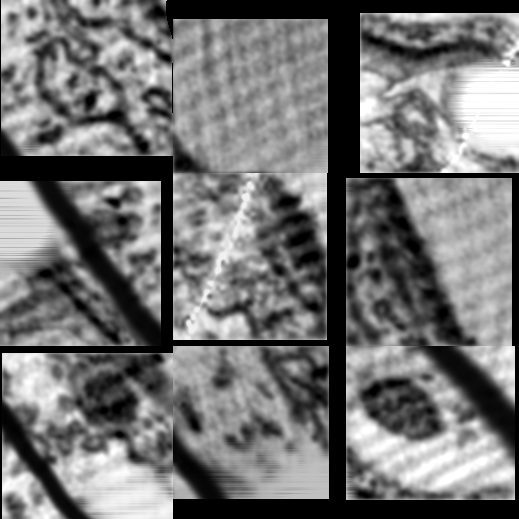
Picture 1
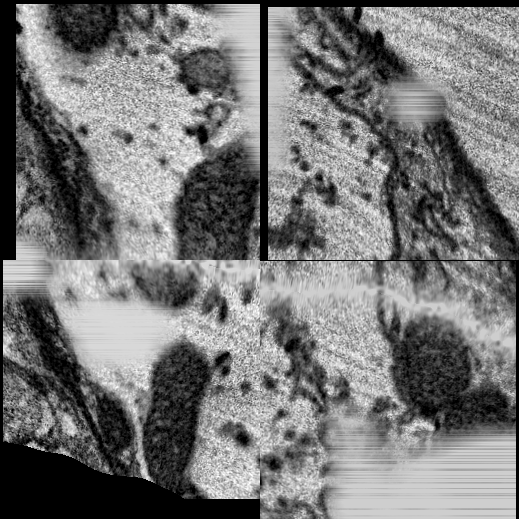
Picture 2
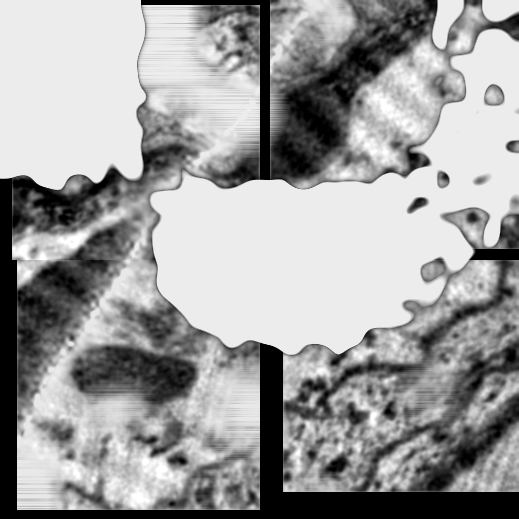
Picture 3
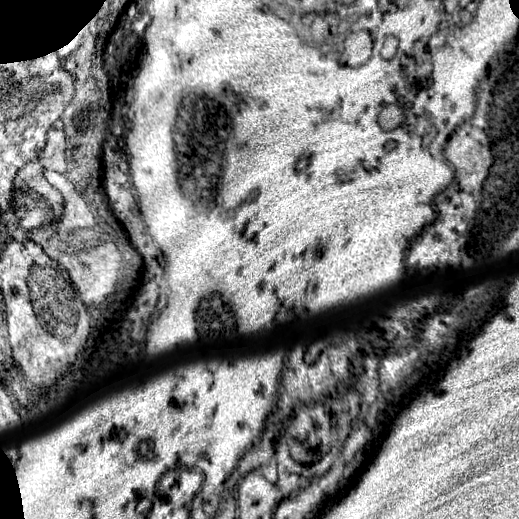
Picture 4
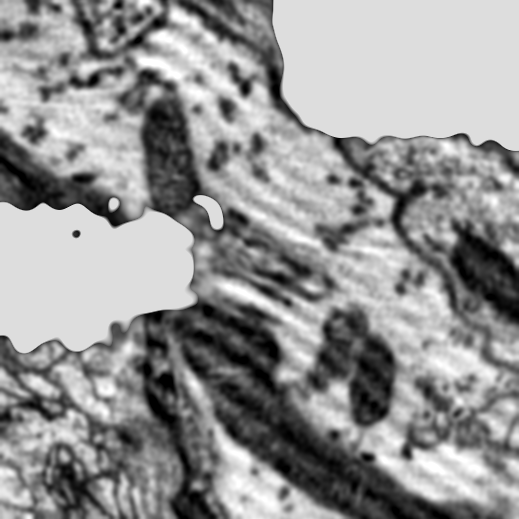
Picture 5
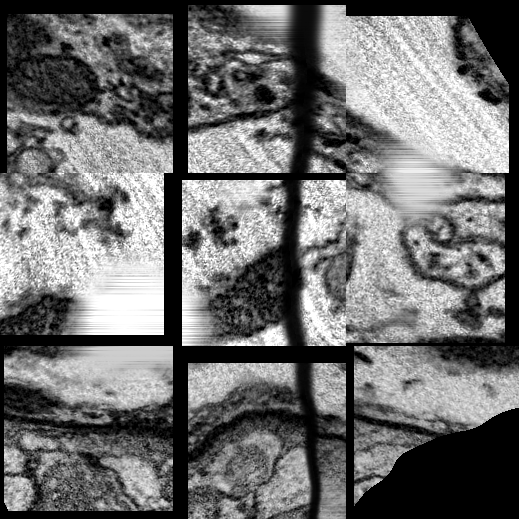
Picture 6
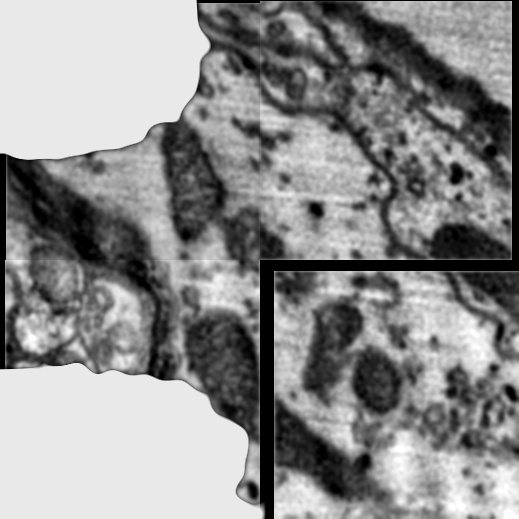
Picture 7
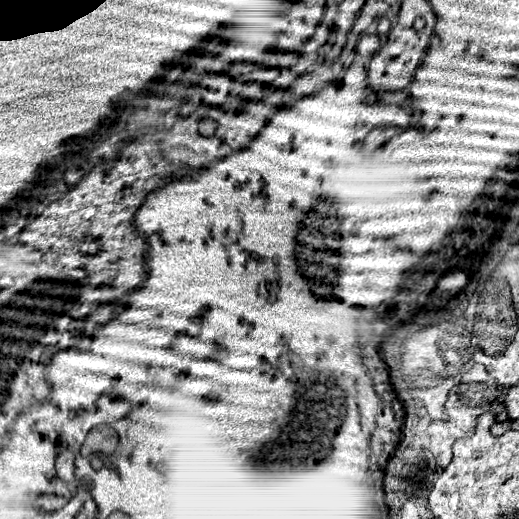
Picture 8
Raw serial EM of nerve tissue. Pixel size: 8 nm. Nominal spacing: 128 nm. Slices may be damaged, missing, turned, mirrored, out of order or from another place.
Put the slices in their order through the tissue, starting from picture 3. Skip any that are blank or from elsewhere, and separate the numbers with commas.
3, 5, 7, 8, 4, 1, 6, 2

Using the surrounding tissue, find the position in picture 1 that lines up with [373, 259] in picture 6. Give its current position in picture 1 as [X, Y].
[8, 57]

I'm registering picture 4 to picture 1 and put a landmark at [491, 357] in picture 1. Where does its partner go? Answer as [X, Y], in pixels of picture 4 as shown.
[353, 227]

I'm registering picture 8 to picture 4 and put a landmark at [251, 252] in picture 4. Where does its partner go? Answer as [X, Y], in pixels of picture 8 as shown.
[274, 338]

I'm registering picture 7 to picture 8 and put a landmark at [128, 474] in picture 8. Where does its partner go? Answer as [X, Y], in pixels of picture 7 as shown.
[415, 434]

